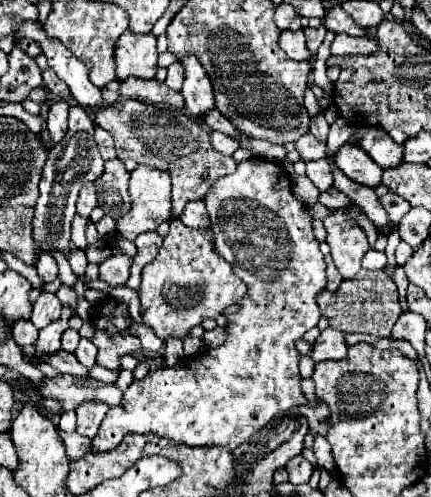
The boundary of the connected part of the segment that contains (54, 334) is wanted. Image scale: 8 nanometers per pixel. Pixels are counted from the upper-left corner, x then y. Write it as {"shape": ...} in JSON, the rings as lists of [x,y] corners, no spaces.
{"shape":[[[64,307],[62,315],[60,315],[60,319],[56,319],[56,323],[50,323],[48,327],[40,329],[40,337],[38,337],[38,341],[34,341],[36,353],[54,355],[56,351],[60,351],[60,337],[68,329],[70,317],[72,317],[72,311],[68,307]]]}

